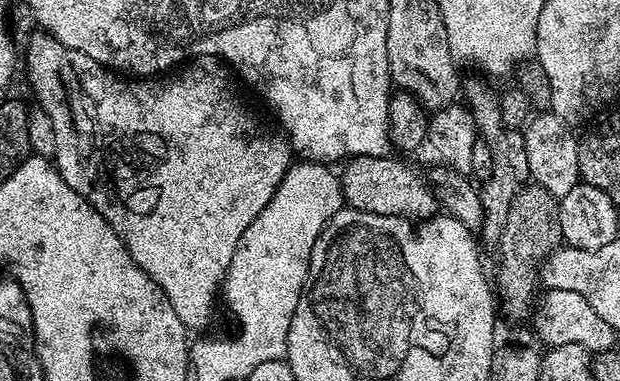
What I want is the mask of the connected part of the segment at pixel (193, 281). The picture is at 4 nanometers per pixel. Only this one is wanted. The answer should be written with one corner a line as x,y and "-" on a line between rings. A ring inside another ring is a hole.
36,31
36,32
40,32
40,33
36,33
36,34
34,34
34,35
33,35
33,37
32,37
32,38
30,38
30,39
29,39
29,41
28,41
28,81
29,81
29,83
30,83
30,84
32,84
32,93
33,93
33,95
34,95
34,96
36,96
36,97
37,97
37,99
38,99
38,100
40,100
40,101
37,101
37,102
38,102
38,105
39,105
39,108
41,108
41,109
43,109
43,111
44,111
44,113
45,113
45,114
46,114
46,115
50,115
50,123
54,123
54,147
55,147
55,148
56,148
56,156
55,156
55,158
54,158
54,164
55,164
55,166
56,166
56,169
57,169
57,170
58,170
58,172
59,172
59,173
60,173
60,177
61,177
61,179
63,179
63,180
64,180
64,181
65,181
65,183
67,183
67,184
68,184
68,185
69,185
69,186
70,186
70,187
74,187
74,191
78,191
78,195
82,195
82,199
86,199
86,200
87,200
87,201
89,201
89,202
90,202
90,204
91,204
91,205
92,205
92,206
93,206
93,207
94,207
94,211
98,211
98,215
102,215
102,219
106,219
106,220
107,220
107,221
108,221
108,222
109,222
109,223
110,223
110,227
114,227
114,231
115,231
115,232
116,232
116,234
117,234
117,235
119,235
119,236
120,236
120,238
122,238
122,240
123,240
123,241
124,241
124,245
125,245
125,246
126,246
126,248
127,248
127,249
128,249
128,250
129,250
129,251
130,251
130,255
131,255
131,256
132,256
132,258
133,258
133,259
134,259
134,263
135,263
135,264
136,264
136,265
137,265
137,266
138,266
138,267
142,267
142,271
146,271
146,275
147,275
147,276
148,276
148,277
149,277
149,278
150,278
150,279
154,279
154,283
158,283
158,287
162,287
162,291
163,291
163,292
164,292
164,294
165,294
165,295
166,295
166,299
170,299
170,307
174,307
174,311
175,311
175,312
176,312
176,314
177,314
177,315
178,315
178,319
182,319
182,323
183,323
183,324
184,324
184,326
186,326
186,327
187,327
187,328
188,328
188,329
189,329
189,331
196,331
196,329
204,329
204,328
206,328
206,327
207,327
207,325
208,325
208,324
210,324
210,323
211,323
211,321
212,321
212,316
214,316
214,315
215,315
215,313
216,313
216,301
217,301
217,305
218,305
218,298
219,298
219,297
220,297
220,296
221,296
221,293
222,293
222,286
223,286
223,284
224,284
224,276
225,276
225,275
226,275
226,271
227,271
227,270
228,270
228,268
229,268
229,267
230,267
230,259
234,259
234,251
235,251
235,250
236,250
236,248
237,248
237,247
238,247
238,239
242,239
242,235
243,235
243,234
244,234
244,232
245,232
245,231
246,231
246,227
247,227
247,226
248,226
248,224
249,224
249,223
251,223
251,221
253,221
253,220
254,220
254,219
258,219
258,215
259,215
259,214
260,214
260,212
261,212
261,211
262,211
262,207
266,207
266,203
270,203
270,199
271,199
271,198
272,198
272,196
273,196
273,195
274,195
274,191
278,191
278,187
279,187
279,186
280,186
280,184
281,184
281,183
282,183
282,179
283,179
283,178
284,178
284,176
285,176
285,175
286,175
286,171
287,171
287,170
288,170
288,166
289,166
289,165
291,165
291,164
293,164
293,161
294,161
294,154
293,154
293,152
292,152
292,150
291,150
291,148
290,148
290,146
289,146
289,144
288,144
288,142
287,142
287,140
285,140
285,138
284,138
284,137
283,137
283,136
281,136
281,134
280,134
280,133
279,133
279,132
276,132
276,133
277,133
277,134
276,134
276,133
271,133
271,131
270,131
270,130
268,130
268,129
267,129
267,127
266,127
266,126
264,126
264,125
263,125
263,123
262,123
262,122
260,122
260,121
259,121
259,119
258,119
258,118
256,118
256,117
255,117
255,115
254,115
254,114
252,114
252,113
251,113
251,111
250,111
250,110
248,110
248,105
247,105
247,103
246,103
246,102
244,102
244,101
243,101
243,99
242,99
242,98
240,98
240,93
239,93
239,91
238,91
238,90
236,90
236,85
237,85
237,82
236,82
236,81
235,81
235,80
234,80
234,77
233,77
233,74
232,74
232,73
231,73
231,72
230,72
230,69
229,69
229,66
227,66
227,65
225,65
225,64
223,64
223,63
222,63
222,62
221,62
221,60
220,60
220,58
219,58
219,57
198,57
198,58
195,58
195,59
192,59
192,60
189,60
189,61
188,61
188,62
187,62
187,64
185,64
185,65
184,65
184,66
183,66
183,69
184,69
184,68
185,68
185,69
184,69
184,77
168,77
168,76
172,76
172,75
164,75
164,76
161,76
161,77
160,77
160,78
159,78
159,79
125,79
125,78
124,78
124,77
123,77
123,76
120,76
120,75
117,75
117,74
116,74
116,73
115,73
115,72
113,72
113,70
112,70
112,69
111,69
111,68
108,68
108,67
105,67
105,66
102,66
102,65
99,65
99,64
98,64
98,63
97,63
97,61
95,61
95,60
94,60
94,59
90,59
90,55
86,55
86,54
85,54
85,53
83,53
83,52
82,52
82,51
74,51
74,47
66,47
66,43
58,43
58,39
54,39
54,38
53,38
53,37
51,37
51,35
49,35
49,33
47,33
47,32
46,32
46,31

